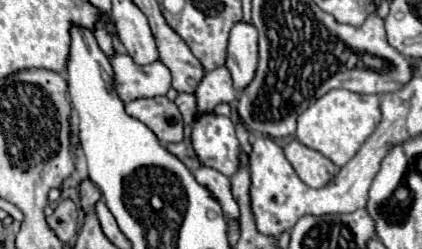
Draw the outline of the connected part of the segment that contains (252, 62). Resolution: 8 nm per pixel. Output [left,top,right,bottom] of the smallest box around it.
[226,21,258,91]

